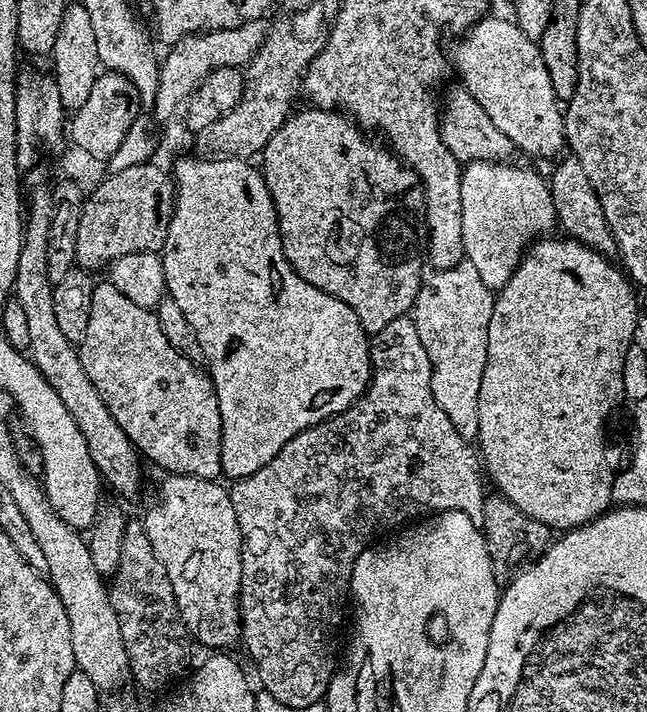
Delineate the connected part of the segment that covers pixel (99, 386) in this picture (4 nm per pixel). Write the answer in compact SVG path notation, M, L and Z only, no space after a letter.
M97 283L92 290L86 334L79 341L78 351L86 378L98 392L98 398L145 461L153 460L158 467L165 468L165 473L174 476L216 480L221 475L220 415L216 391L212 388L211 379L201 369L200 373L188 361L187 355L166 342L155 311L134 306L126 294L119 292L110 283Z

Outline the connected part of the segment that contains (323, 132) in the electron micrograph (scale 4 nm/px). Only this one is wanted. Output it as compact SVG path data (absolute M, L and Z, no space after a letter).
M315 106L305 107L305 112L297 111L295 114L289 115L288 119L284 121L284 125L279 128L277 132L270 138L270 142L267 146L264 147L262 153L262 159L264 159L264 168L262 167L262 175L264 177L264 181L266 182L266 186L270 190L270 198L274 202L274 210L276 211L276 226L278 229L278 239L282 242L282 246L284 247L284 258L287 264L287 267L291 269L291 271L297 272L299 276L304 279L306 283L310 286L314 286L318 290L322 290L326 294L330 294L335 300L338 302L344 302L346 306L350 308L352 313L356 315L356 321L360 323L360 327L364 329L365 333L375 334L378 330L382 330L382 326L390 326L390 322L394 322L394 318L398 318L399 316L408 316L412 310L412 303L414 302L414 298L418 294L418 290L420 289L422 283L422 275L420 276L420 256L422 260L422 248L416 245L416 212L418 216L418 209L421 207L422 200L422 192L418 187L418 177L415 172L412 171L411 168L408 167L407 164L401 162L387 147L379 148L376 144L371 144L370 141L367 140L365 133L361 131L359 127L347 115L341 114L336 110L329 110L326 108L318 108Z

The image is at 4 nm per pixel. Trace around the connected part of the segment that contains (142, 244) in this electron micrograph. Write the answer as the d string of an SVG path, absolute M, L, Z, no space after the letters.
M156 162L126 166L126 170L108 172L105 177L89 196L87 193L76 217L75 263L84 270L103 269L122 254L159 253L172 217L174 180Z

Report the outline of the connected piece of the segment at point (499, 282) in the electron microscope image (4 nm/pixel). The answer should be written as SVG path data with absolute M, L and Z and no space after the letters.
M478 161L469 163L460 174L460 244L464 247L463 259L490 290L503 288L530 245L551 233L548 231L554 228L556 219L545 177L528 168L515 168L513 164Z

